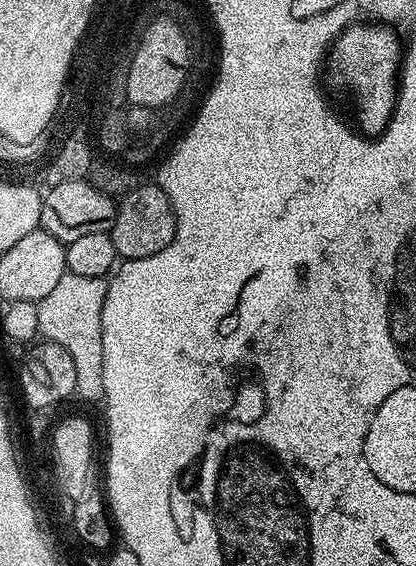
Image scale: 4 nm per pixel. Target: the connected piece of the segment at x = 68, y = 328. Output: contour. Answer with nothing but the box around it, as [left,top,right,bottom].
[37,272,107,401]

